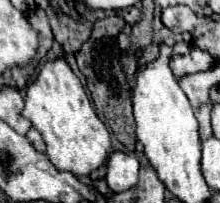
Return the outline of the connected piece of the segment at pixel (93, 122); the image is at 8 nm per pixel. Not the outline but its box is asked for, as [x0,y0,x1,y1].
[21,59,111,175]

